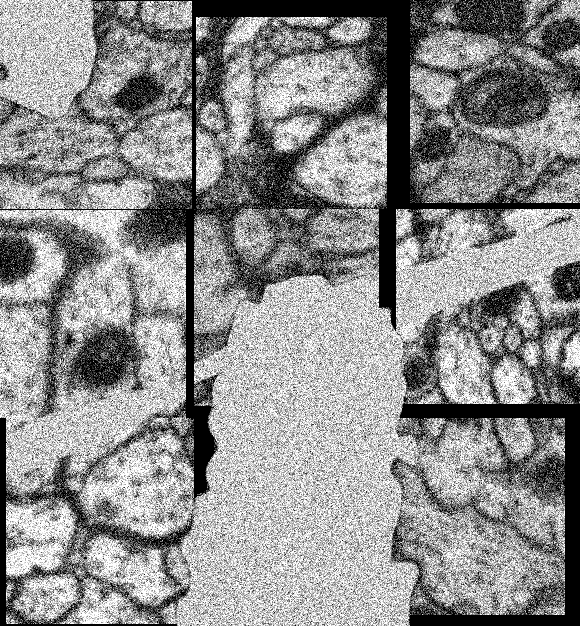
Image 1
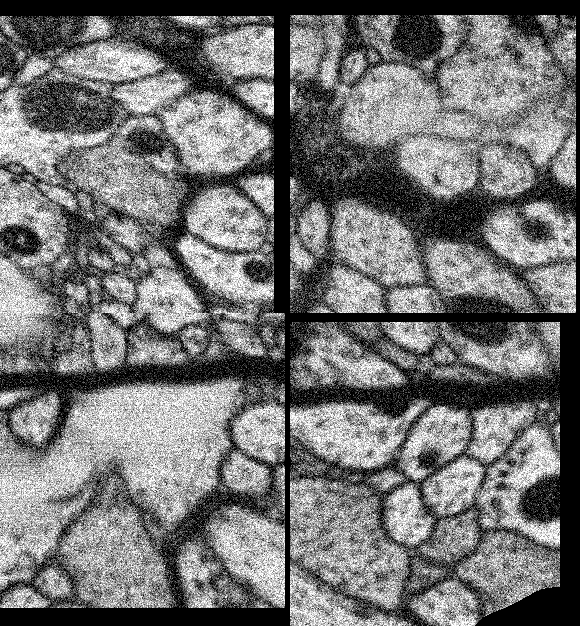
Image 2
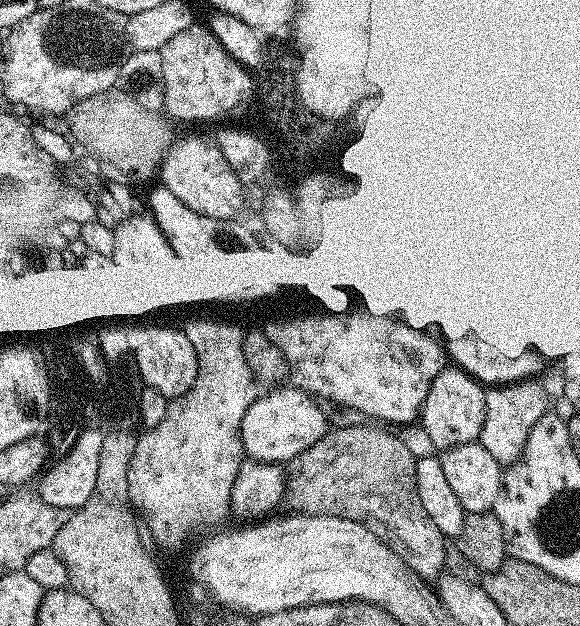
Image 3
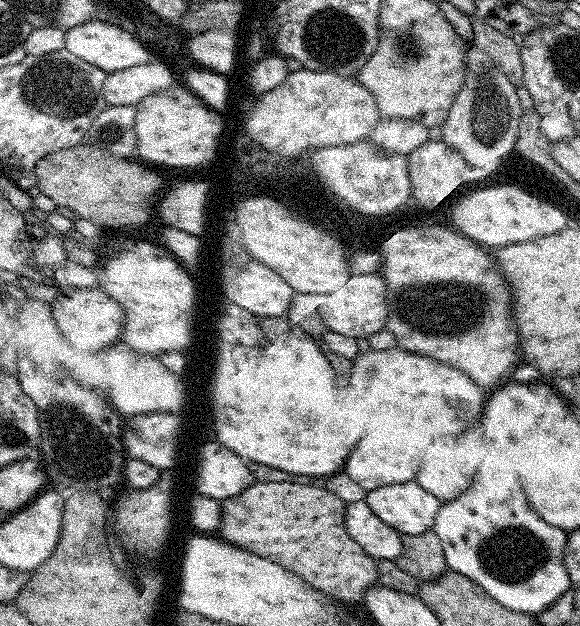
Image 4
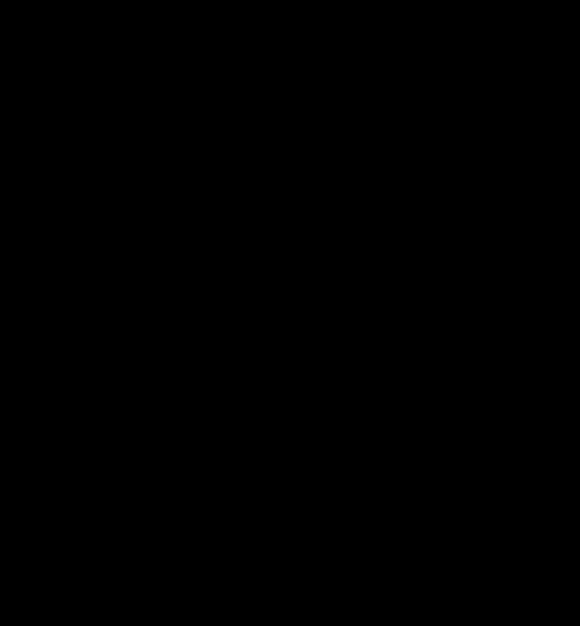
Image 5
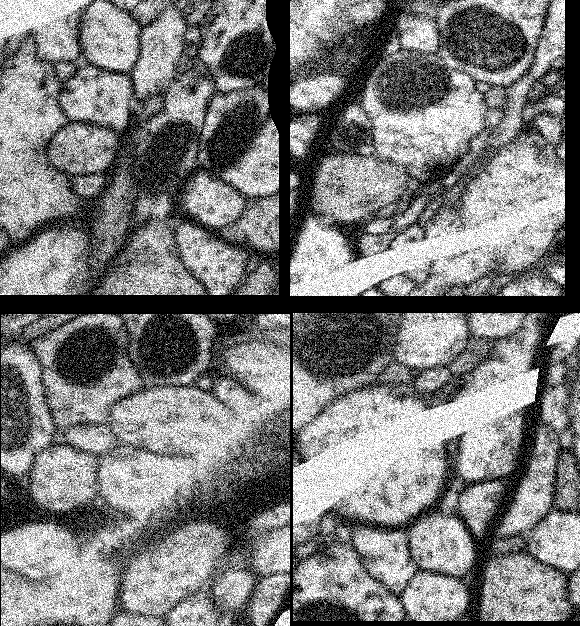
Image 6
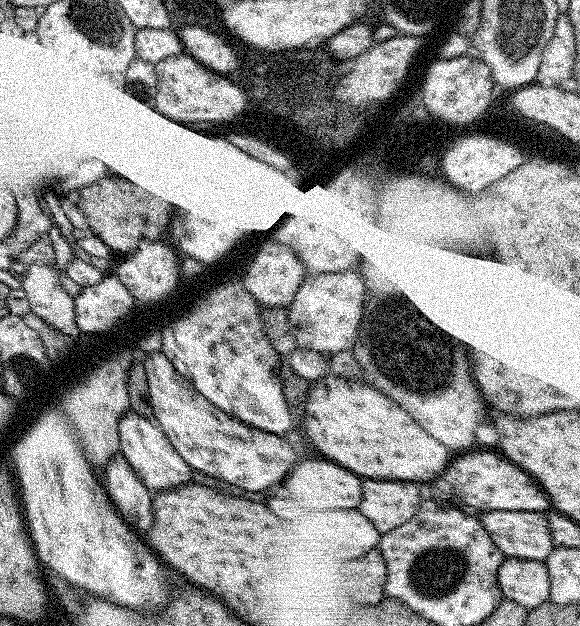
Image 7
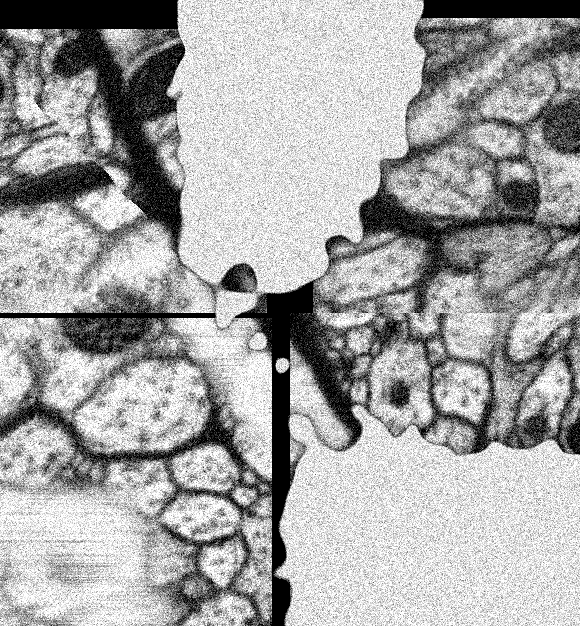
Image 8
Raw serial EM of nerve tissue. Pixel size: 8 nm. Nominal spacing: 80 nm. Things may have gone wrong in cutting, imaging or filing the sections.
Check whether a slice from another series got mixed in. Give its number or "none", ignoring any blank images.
none

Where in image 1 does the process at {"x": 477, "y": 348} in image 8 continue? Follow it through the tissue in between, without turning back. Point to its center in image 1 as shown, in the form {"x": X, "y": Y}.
{"x": 512, "y": 380}

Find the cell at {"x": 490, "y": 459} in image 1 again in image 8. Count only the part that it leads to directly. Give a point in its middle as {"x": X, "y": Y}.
{"x": 459, "y": 389}

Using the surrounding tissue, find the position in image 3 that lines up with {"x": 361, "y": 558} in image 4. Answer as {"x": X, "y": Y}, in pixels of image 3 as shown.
{"x": 430, "y": 530}

